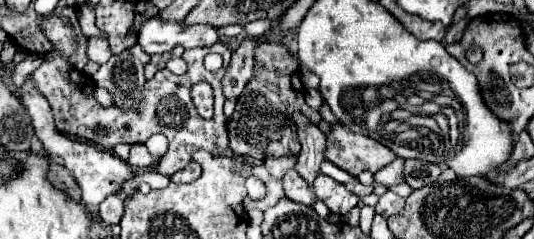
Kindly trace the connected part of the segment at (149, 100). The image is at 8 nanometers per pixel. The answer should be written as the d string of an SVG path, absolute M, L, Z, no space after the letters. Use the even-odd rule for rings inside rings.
M57 16L43 18L41 28L45 30L47 38L53 44L57 44L59 52L51 52L51 60L45 60L31 74L31 80L35 82L35 88L49 100L53 120L55 120L55 126L57 126L59 132L87 138L87 140L99 144L105 150L111 150L119 142L123 142L123 144L143 144L143 142L147 142L149 136L161 132L169 140L169 150L163 154L156 171L165 176L173 176L175 172L183 170L193 160L193 154L197 150L207 150L209 154L217 154L217 156L225 154L229 140L227 140L227 130L225 130L225 114L223 114L225 94L221 90L221 78L223 78L223 74L229 66L229 58L231 58L231 50L227 46L217 42L217 44L207 46L207 48L185 50L183 60L187 62L187 72L183 76L175 76L165 68L159 70L145 84L143 104L141 104L139 112L131 112L131 110L121 110L121 108L115 108L115 106L101 108L95 102L95 98L93 98L93 90L95 90L93 80L85 72L75 70L67 62L67 56L75 50L75 34L73 34L73 30L71 30L71 26L65 18L57 18ZM209 52L217 52L217 54L223 56L223 68L217 74L207 72L205 66L203 66L203 58ZM197 82L211 84L211 88L215 92L215 116L211 120L201 118L197 114L195 106L193 106L193 100L191 100L189 92L191 92L191 86L197 84Z

